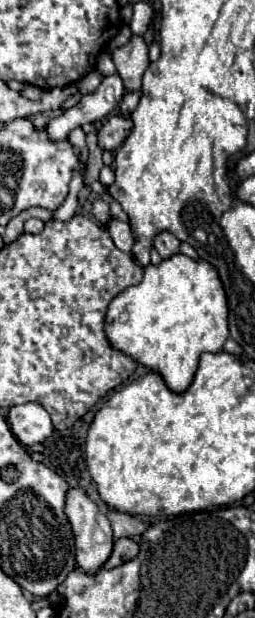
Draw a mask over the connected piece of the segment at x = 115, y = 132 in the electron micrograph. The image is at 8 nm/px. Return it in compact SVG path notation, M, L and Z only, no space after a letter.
M115 113L113 117L107 119L107 123L99 131L99 145L107 151L115 151L131 133L131 115L119 115Z

